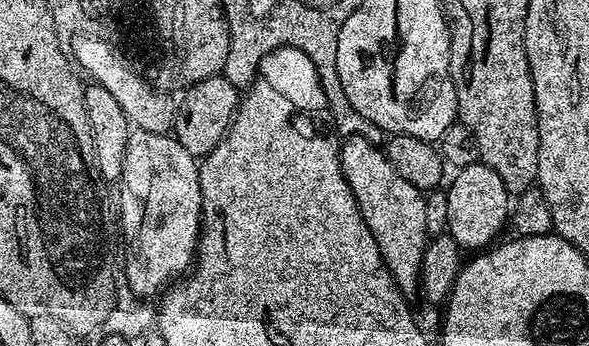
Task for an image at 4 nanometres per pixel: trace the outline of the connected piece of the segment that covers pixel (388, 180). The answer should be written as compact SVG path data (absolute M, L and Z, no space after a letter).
M346 135L339 148L339 159L345 180L357 200L357 208L365 224L369 224L369 232L373 232L381 260L385 260L397 288L405 296L418 295L423 253L429 241L425 228L424 191L403 179L397 168L389 164L386 153L367 138Z

